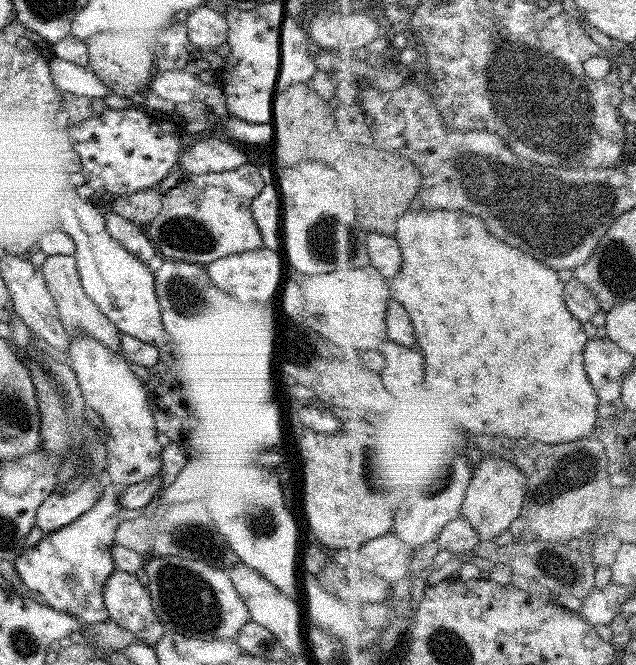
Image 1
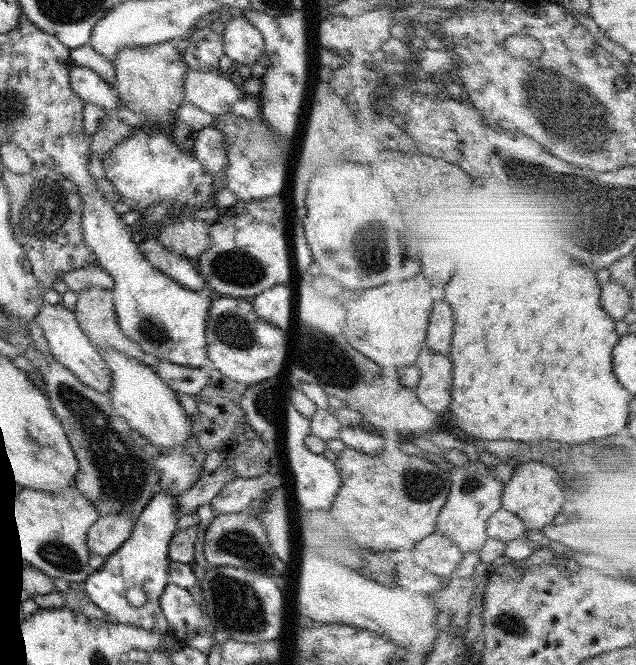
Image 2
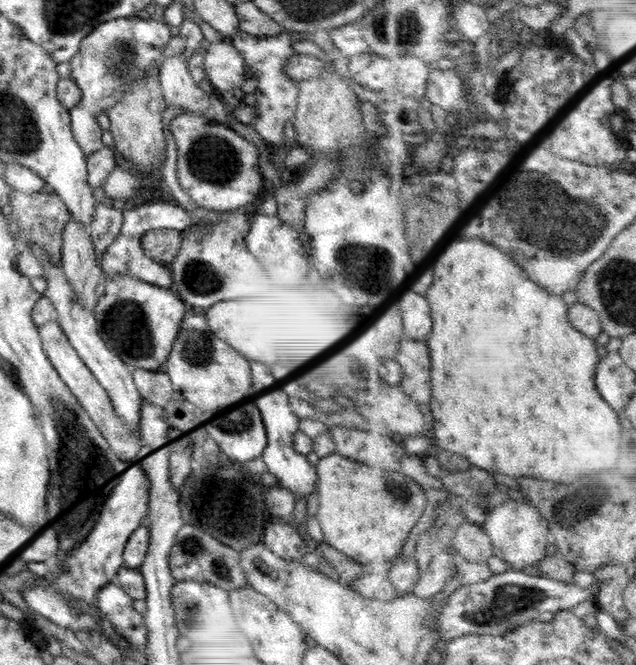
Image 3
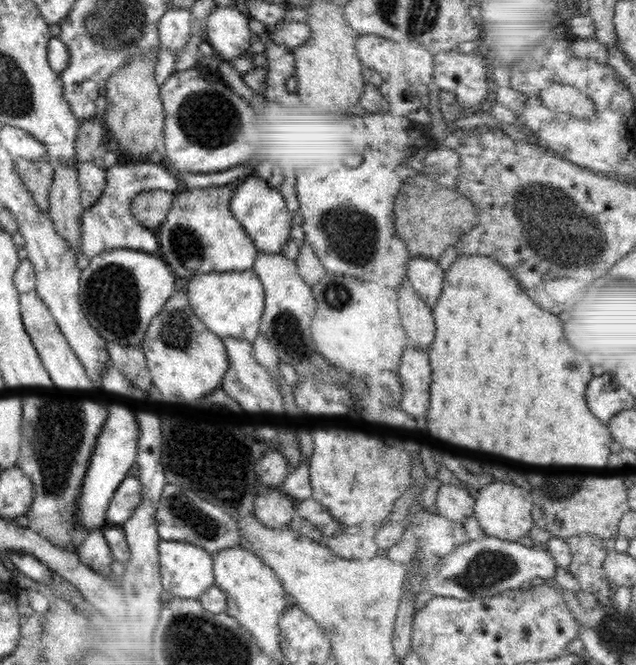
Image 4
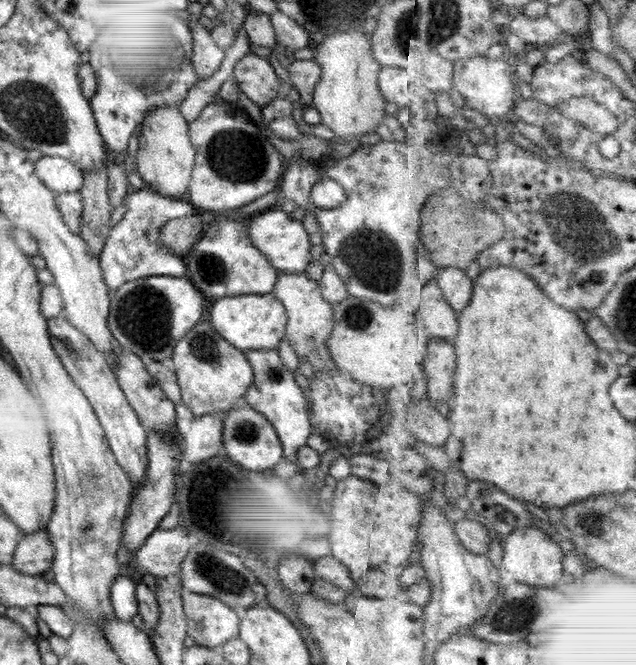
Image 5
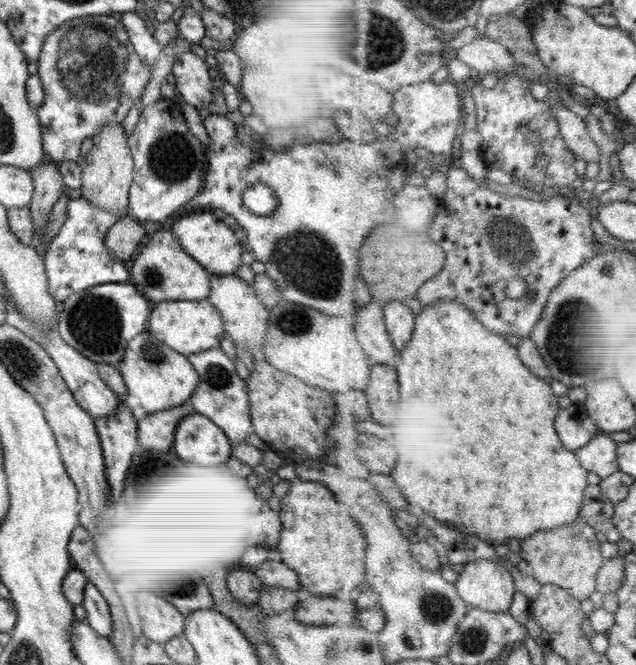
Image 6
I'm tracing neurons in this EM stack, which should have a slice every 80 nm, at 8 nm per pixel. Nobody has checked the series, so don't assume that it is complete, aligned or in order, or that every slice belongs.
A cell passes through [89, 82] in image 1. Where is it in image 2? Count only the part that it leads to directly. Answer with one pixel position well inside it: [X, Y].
[89, 87]

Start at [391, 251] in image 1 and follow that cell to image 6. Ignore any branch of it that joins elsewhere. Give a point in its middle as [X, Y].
[402, 323]

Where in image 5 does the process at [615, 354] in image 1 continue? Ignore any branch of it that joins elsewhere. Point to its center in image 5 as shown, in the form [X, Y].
[633, 396]

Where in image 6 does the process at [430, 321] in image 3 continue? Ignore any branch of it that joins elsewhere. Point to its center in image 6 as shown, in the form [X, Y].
[376, 342]

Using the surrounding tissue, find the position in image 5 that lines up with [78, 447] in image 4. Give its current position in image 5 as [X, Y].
[108, 503]

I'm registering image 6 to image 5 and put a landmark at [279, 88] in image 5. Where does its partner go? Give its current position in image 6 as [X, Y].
[209, 79]

